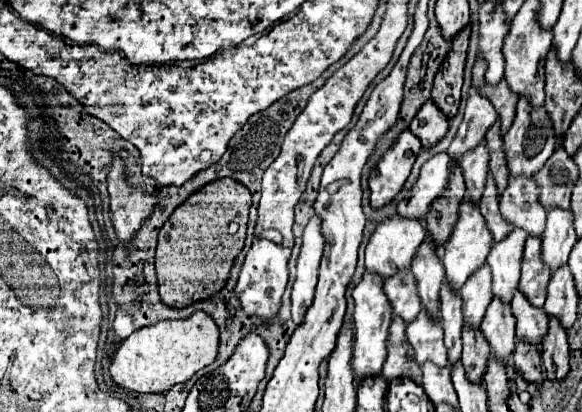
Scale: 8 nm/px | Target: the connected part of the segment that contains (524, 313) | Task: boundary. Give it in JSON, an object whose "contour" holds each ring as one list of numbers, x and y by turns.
{"contour":[[520,290,514,292,510,306,516,318,516,338,528,340,530,344,540,344,544,338,544,332,548,332,548,314,544,312,544,308,532,306,520,294]]}

